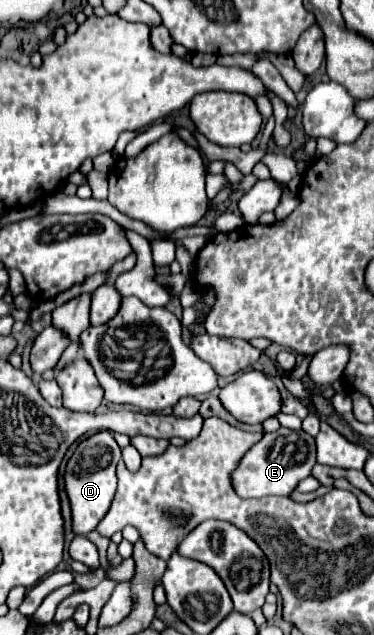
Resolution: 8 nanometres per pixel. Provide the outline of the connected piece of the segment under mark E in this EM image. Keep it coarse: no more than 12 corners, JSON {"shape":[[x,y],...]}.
{"shape":[[264,434],[234,470],[242,498],[290,496],[316,464],[314,438]]}

